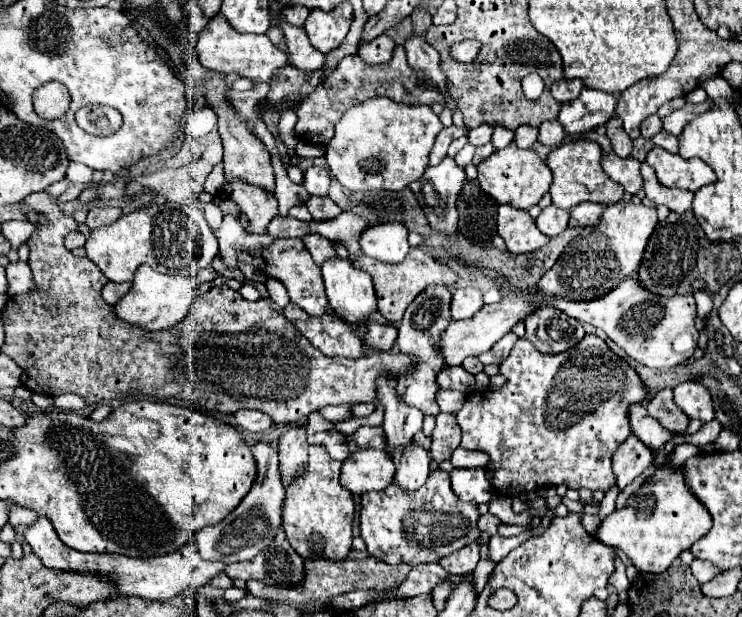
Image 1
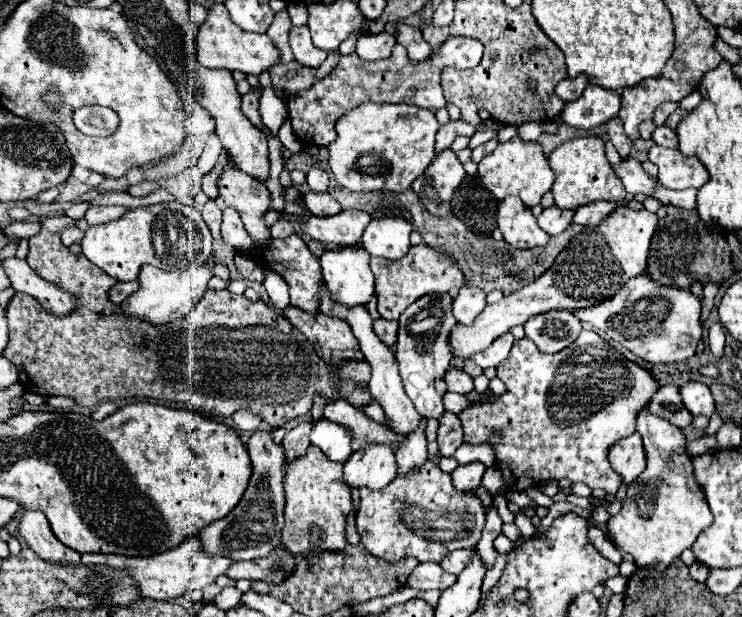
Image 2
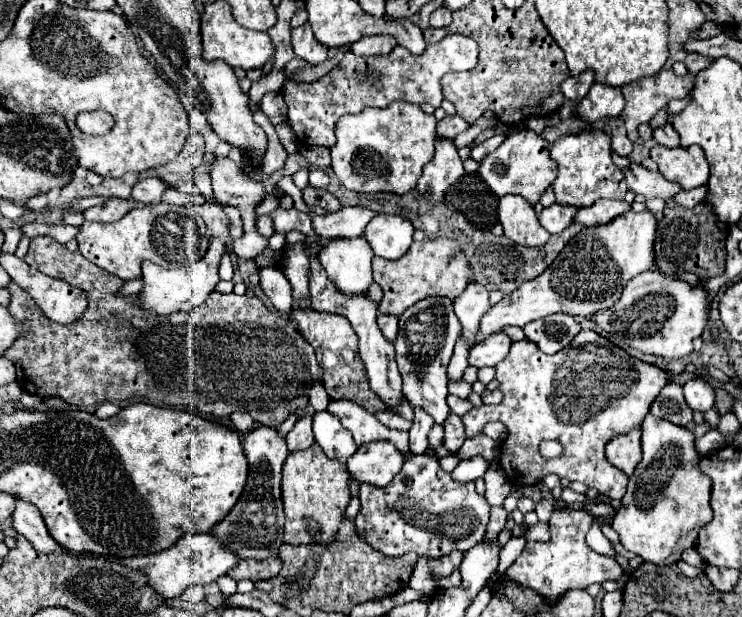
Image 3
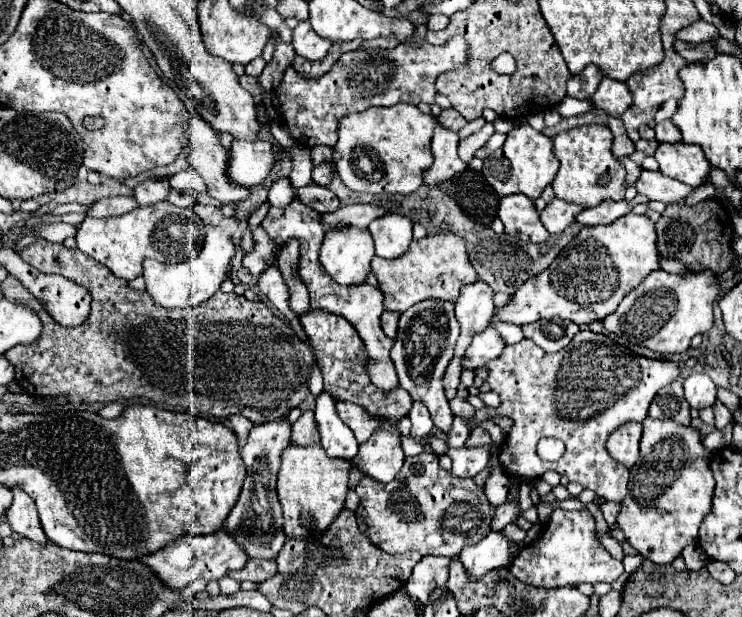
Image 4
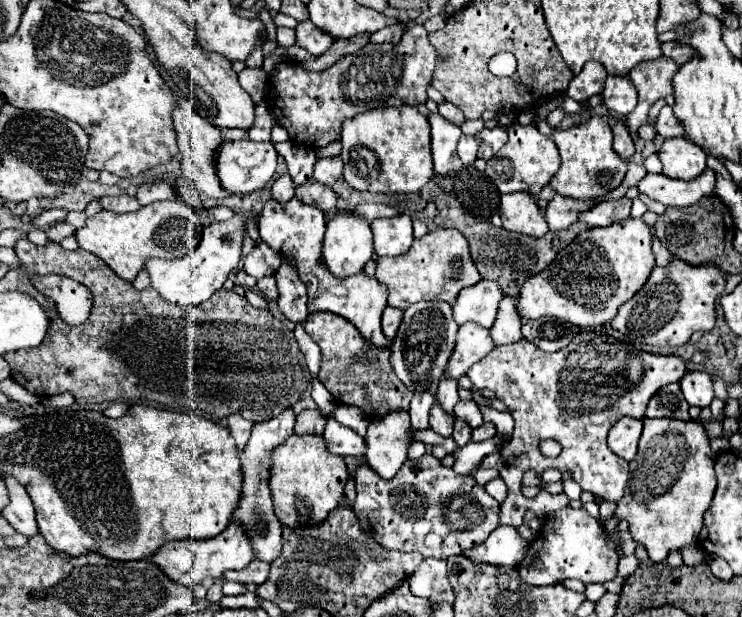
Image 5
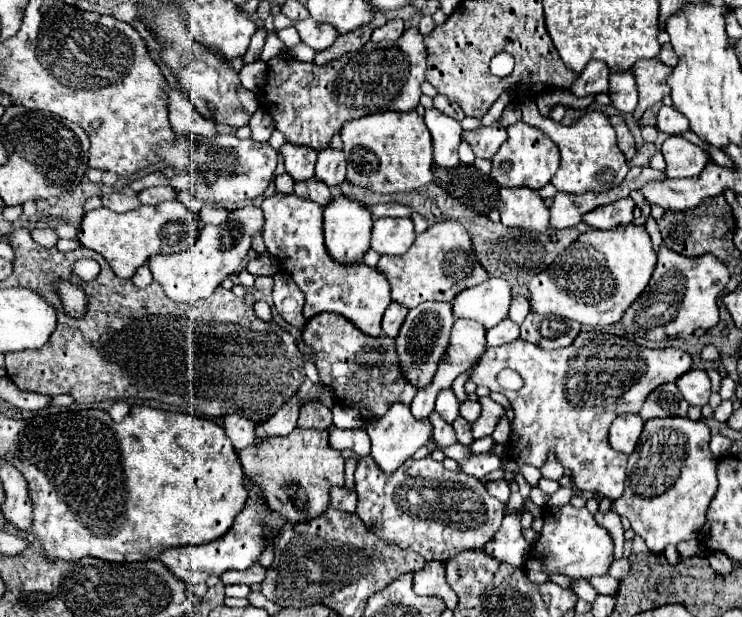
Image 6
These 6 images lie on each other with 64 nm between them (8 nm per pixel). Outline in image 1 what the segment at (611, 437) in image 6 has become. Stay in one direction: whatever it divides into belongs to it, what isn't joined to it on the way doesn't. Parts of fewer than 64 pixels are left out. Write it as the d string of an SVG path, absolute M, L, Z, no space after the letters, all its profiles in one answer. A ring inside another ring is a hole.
M630 434L624 444L616 450L612 458L612 468L616 474L616 484L624 490L636 476L640 476L654 462L652 450L634 434Z

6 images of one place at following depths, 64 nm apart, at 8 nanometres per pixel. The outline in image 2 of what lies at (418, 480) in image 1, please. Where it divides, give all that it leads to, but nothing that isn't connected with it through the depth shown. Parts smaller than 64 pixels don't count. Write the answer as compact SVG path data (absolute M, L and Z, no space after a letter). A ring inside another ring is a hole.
M426 418L422 420L422 426L416 428L416 432L412 436L404 438L402 444L398 444L398 448L396 448L398 476L408 476L412 472L418 472L424 466L424 462L428 460L424 428L426 428Z

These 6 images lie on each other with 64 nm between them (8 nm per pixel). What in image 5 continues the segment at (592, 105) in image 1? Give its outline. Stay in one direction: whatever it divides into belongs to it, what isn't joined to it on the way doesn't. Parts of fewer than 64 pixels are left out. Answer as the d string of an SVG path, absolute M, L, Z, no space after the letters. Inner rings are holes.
M608 76L600 96L602 96L602 104L618 116L626 116L636 106L636 90L632 88L628 78Z

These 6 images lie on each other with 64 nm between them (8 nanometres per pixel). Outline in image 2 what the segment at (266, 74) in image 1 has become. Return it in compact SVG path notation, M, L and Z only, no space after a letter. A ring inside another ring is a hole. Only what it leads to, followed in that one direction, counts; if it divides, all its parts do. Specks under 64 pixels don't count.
M216 4L212 12L208 12L206 22L198 30L198 62L206 68L224 68L224 70L240 70L246 76L260 76L264 70L270 70L276 62L280 62L280 52L274 42L266 34L248 34L240 32L232 20L228 20L228 12L224 12L222 4Z

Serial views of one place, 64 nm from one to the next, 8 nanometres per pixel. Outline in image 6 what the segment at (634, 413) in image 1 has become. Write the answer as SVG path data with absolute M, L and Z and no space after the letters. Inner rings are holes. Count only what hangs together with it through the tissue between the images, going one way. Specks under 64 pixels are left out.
M654 418L644 422L636 452L628 458L628 484L620 500L614 502L612 510L630 520L632 530L646 542L648 550L656 556L664 554L668 544L678 546L684 540L698 538L700 528L706 520L706 510L716 494L716 464L718 460L708 448L710 430L702 420L692 422L690 418Z

